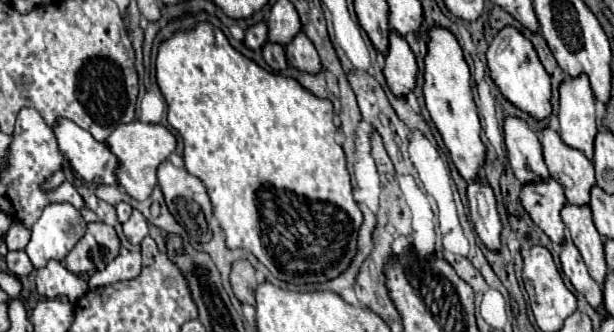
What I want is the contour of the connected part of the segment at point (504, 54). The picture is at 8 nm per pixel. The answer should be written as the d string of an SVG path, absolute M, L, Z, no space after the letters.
M505 27L489 43L485 57L491 79L495 81L497 89L509 103L529 113L537 121L543 121L551 115L551 81L529 39L525 39L517 29Z

